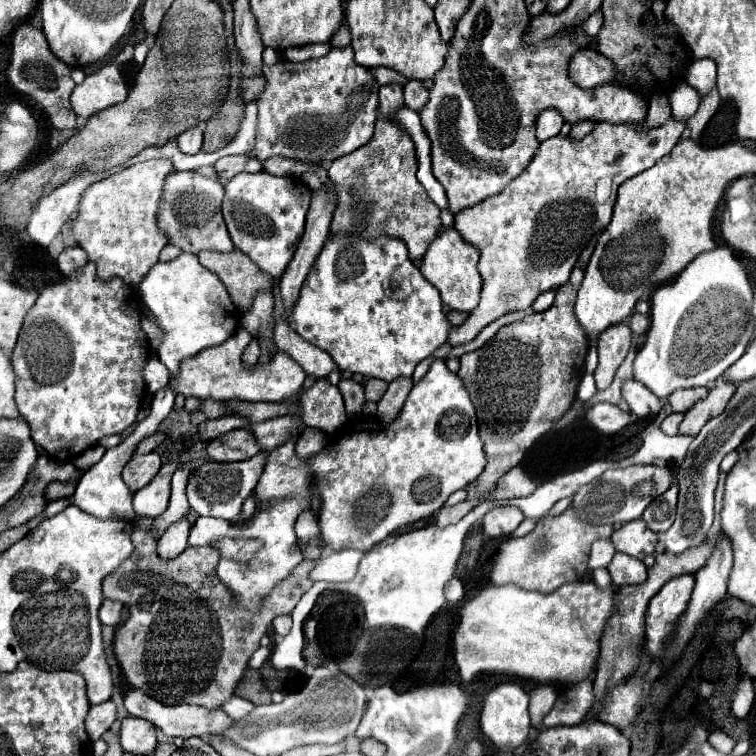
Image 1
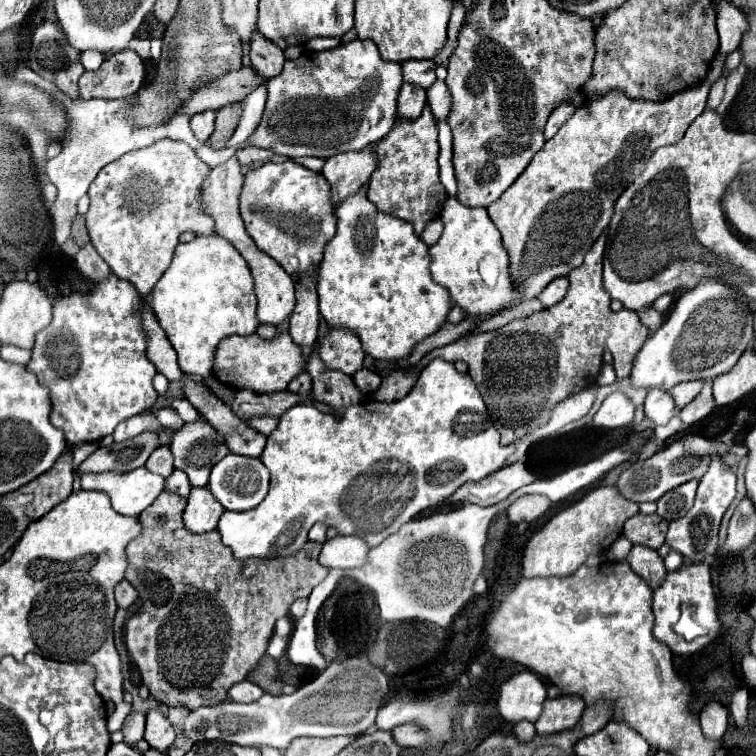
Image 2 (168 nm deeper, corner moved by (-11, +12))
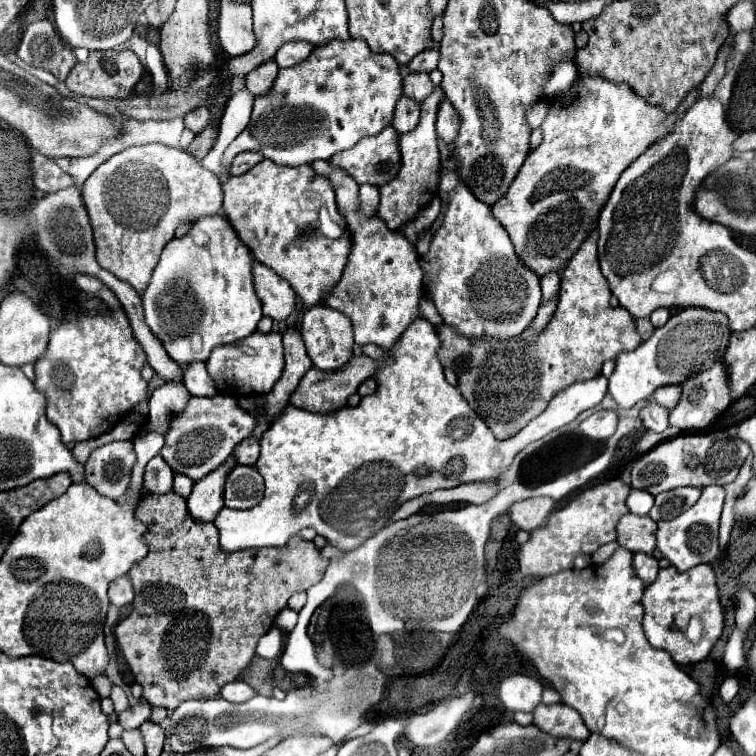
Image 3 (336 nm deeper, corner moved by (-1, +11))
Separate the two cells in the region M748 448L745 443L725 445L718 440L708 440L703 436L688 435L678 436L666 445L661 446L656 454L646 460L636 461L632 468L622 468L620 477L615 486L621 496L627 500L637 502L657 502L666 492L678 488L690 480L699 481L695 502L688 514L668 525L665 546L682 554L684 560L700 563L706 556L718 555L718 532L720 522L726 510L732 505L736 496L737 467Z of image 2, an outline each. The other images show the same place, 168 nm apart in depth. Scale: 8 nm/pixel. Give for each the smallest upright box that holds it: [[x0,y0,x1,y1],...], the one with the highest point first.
[[615,435,748,502],[665,456,736,563]]

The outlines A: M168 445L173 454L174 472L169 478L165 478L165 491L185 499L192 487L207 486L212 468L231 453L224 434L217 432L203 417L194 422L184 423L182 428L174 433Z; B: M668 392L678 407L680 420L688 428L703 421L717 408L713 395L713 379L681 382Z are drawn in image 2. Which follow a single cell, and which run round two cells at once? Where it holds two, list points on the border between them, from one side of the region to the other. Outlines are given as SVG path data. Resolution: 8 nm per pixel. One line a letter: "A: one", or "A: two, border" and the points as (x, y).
A: two, border (174, 469), (181, 469), (187, 475), (192, 486)
B: two, border (704, 381), (699, 392), (683, 408), (678, 409)

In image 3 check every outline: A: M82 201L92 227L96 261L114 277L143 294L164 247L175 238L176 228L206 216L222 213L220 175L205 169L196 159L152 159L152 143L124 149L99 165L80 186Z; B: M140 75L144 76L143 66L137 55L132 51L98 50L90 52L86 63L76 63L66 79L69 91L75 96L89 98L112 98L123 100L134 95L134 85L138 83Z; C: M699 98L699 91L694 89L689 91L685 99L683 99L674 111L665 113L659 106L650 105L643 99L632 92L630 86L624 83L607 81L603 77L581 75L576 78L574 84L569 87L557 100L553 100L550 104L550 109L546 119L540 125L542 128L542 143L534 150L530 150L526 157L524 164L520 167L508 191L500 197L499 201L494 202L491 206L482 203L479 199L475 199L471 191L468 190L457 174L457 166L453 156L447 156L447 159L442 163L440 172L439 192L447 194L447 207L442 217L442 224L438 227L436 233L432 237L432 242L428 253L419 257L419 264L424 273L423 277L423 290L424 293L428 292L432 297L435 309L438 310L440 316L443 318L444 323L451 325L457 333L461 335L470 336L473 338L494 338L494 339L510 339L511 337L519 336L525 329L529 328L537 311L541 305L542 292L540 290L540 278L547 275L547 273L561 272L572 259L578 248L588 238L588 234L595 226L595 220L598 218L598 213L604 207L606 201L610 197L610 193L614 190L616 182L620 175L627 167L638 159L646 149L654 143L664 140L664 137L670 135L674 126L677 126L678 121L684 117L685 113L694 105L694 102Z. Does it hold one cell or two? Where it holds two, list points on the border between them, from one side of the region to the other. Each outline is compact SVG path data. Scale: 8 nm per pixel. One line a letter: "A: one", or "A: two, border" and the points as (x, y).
A: one
B: one
C: two, border (491, 206), (491, 216), (507, 234), (516, 256), (539, 278)

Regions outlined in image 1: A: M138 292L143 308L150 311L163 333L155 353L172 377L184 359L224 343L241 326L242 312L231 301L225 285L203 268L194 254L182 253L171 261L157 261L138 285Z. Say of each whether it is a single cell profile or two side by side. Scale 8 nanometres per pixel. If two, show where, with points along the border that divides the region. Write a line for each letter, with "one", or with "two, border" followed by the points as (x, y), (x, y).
A: one

